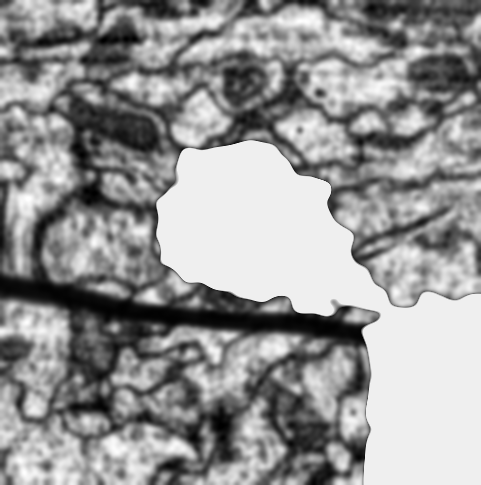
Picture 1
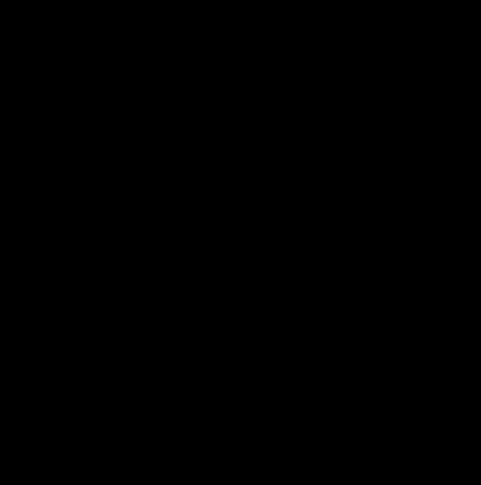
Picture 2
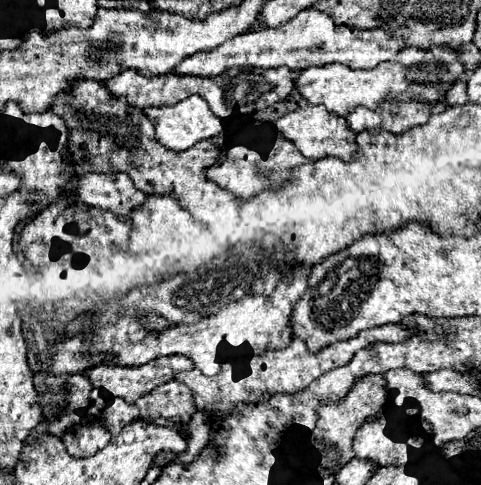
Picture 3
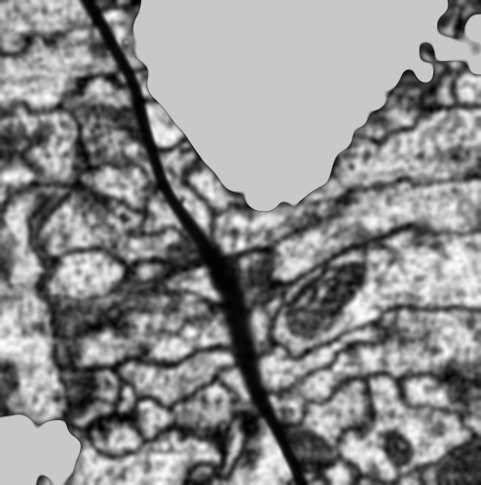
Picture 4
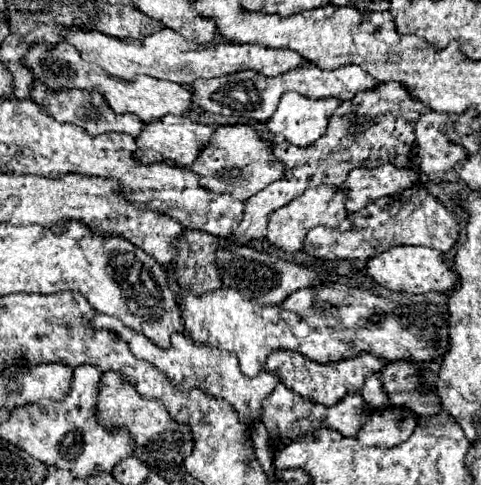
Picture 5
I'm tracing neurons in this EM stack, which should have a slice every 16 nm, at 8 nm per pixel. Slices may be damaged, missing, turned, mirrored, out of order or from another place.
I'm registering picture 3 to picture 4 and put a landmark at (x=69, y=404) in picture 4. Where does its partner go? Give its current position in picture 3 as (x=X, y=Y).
(x=43, y=412)

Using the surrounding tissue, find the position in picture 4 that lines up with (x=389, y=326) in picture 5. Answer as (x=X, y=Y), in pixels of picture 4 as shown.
(x=108, y=334)

